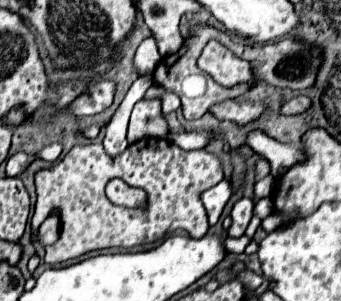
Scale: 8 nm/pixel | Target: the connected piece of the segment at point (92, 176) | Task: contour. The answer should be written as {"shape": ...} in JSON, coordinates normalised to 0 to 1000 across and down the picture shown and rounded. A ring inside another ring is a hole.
{"shape":[[[416,458],[393,478],[381,478],[352,518],[317,518],[299,485],[217,485],[188,532],[152,545],[147,558],[129,558],[106,571],[100,611],[106,611],[106,678],[100,718],[91,728],[94,797],[111,797],[111,751],[152,711],[170,704],[176,718],[176,784],[158,811],[129,817],[129,870],[194,870],[211,857],[229,857],[270,831],[299,824],[387,824],[411,811],[446,811],[481,791],[487,777],[510,764],[545,764],[563,791],[592,791],[610,771],[610,724],[604,698],[592,684],[587,645],[639,605],[657,598],[651,538],[639,518],[604,505],[604,498],[569,498],[540,505],[516,478],[499,478],[487,458]],[[328,591],[358,591],[381,618],[411,618],[434,638],[434,671],[422,691],[358,691],[334,684],[311,664],[305,625],[311,605]]]}

